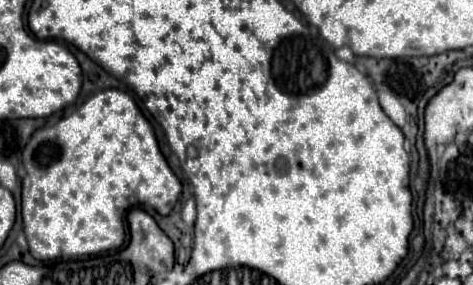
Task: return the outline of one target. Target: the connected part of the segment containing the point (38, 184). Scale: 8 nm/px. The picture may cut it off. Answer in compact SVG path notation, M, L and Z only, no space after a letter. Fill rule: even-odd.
M114 88L94 93L94 96L90 96L80 108L76 108L70 116L62 118L54 126L38 128L32 134L26 148L22 150L22 164L24 164L24 170L26 170L26 174L22 178L22 224L24 224L24 234L26 234L26 240L28 240L28 246L30 246L30 254L36 260L54 260L54 258L62 258L62 256L85 258L108 251L112 246L122 246L122 242L126 238L122 220L124 220L124 214L130 208L134 208L138 204L146 204L146 206L152 206L158 214L166 216L172 210L172 206L178 202L178 196L182 192L180 180L174 176L174 172L170 170L170 166L166 164L166 160L164 160L164 156L158 148L158 142L156 142L156 136L154 136L154 130L152 130L150 122L142 116L140 108L129 93L114 90Z

